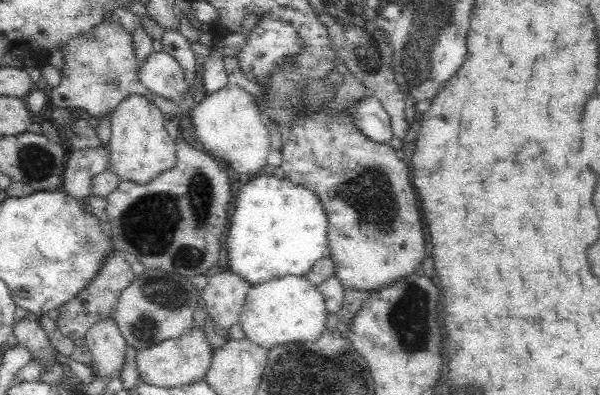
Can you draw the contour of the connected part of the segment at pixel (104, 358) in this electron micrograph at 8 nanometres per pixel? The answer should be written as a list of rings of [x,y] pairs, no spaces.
[[[113,318],[101,319],[85,335],[87,350],[91,353],[94,377],[117,379],[123,371],[128,344],[119,334]]]

